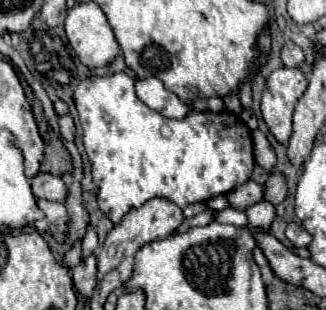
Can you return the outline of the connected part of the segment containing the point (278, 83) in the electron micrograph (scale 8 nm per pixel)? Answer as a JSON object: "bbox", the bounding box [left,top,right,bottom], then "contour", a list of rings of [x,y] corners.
{"bbox":[262,68,308,144],"contour":[[[300,68],[274,70],[266,82],[262,92],[262,116],[280,144],[288,144],[292,136],[292,114],[306,86],[308,80]]]}

